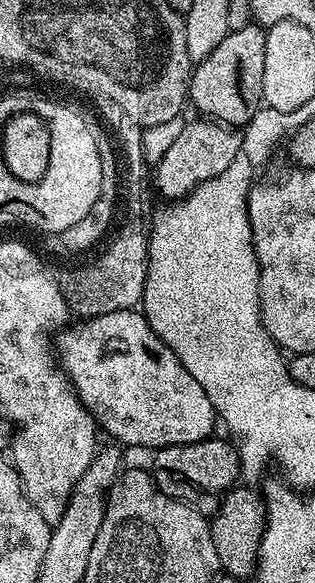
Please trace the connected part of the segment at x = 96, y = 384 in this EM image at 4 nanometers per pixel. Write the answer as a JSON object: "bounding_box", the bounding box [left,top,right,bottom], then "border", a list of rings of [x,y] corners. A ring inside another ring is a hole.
{"bounding_box":[55,310,219,449],"border":[[[140,310],[103,313],[75,323],[66,326],[56,336],[55,355],[65,378],[81,398],[81,404],[96,419],[98,428],[113,438],[110,440],[126,448],[160,449],[198,443],[214,434],[213,426],[218,426],[219,420],[211,405],[211,397],[207,397],[207,393],[203,393],[203,385],[183,369],[179,357],[167,349]]]}

